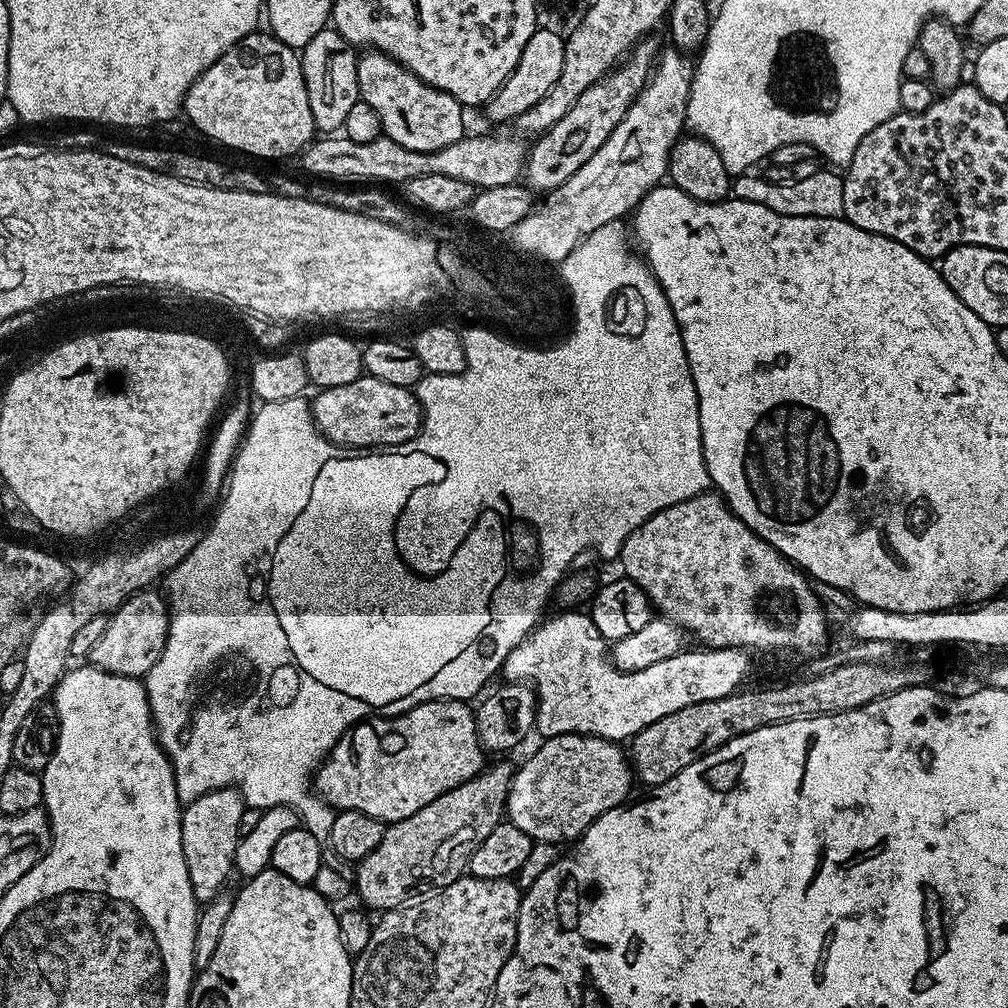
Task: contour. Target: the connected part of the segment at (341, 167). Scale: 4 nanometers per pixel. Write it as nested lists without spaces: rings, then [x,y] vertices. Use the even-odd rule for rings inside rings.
[[[328,134],[313,140],[300,153],[298,163],[312,175],[309,177],[324,182],[371,182],[376,186],[404,186],[414,178],[426,178],[426,174],[446,174],[446,178],[458,178],[479,190],[517,183],[523,177],[529,149],[529,145],[524,145],[516,136],[466,134],[450,146],[442,146],[442,150],[419,152],[406,150],[406,146],[398,146],[398,142],[383,134],[365,143],[352,142],[340,134]]]

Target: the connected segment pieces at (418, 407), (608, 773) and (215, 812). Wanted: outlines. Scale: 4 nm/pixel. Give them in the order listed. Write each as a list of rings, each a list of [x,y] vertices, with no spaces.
[[[362,374],[354,382],[346,382],[346,386],[334,386],[333,388],[325,388],[317,391],[316,397],[311,397],[310,403],[312,405],[312,420],[316,423],[316,428],[320,433],[326,437],[330,442],[341,446],[347,446],[353,450],[379,450],[385,446],[395,446],[404,444],[407,440],[413,440],[416,435],[420,433],[420,425],[422,423],[422,404],[417,400],[416,393],[413,389],[403,388],[402,386],[390,386],[390,382],[382,382],[382,378],[374,378],[367,374]]]
[[[577,732],[549,736],[544,745],[512,773],[512,783],[508,786],[507,823],[518,826],[532,841],[542,844],[567,845],[579,840],[580,835],[592,825],[606,810],[614,810],[629,799],[628,791],[634,785],[634,773],[630,756],[615,740],[603,740],[597,736],[583,736]]]
[[[219,788],[190,802],[182,812],[182,850],[186,858],[186,870],[194,890],[194,898],[201,905],[209,904],[225,887],[228,875],[234,872],[234,854],[240,844],[238,824],[246,807],[237,789]]]

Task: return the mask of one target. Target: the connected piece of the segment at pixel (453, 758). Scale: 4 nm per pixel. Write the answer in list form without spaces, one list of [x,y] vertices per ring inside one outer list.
[[[431,700],[401,716],[374,716],[354,725],[315,769],[314,788],[334,810],[358,810],[370,814],[370,818],[391,822],[418,814],[422,806],[430,806],[446,790],[454,790],[454,786],[477,776],[486,767],[484,757],[486,752],[476,733],[473,705],[462,700]]]

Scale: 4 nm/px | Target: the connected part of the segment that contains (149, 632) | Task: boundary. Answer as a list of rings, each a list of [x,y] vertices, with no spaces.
[[[145,590],[125,600],[115,612],[108,616],[108,625],[98,638],[94,650],[86,657],[87,663],[110,674],[143,678],[162,658],[162,650],[168,637],[169,607],[165,597],[156,590]]]

